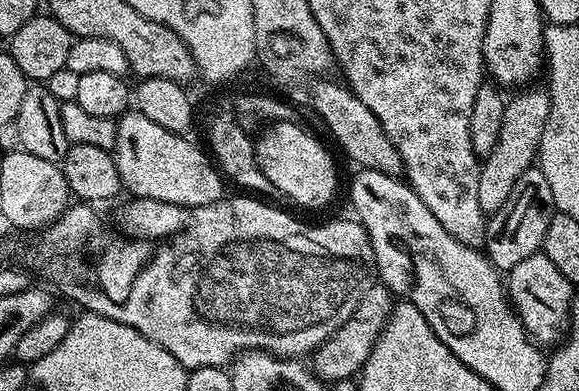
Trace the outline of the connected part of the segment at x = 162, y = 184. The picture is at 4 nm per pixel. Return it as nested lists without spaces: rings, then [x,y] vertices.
[[[129,109],[118,120],[116,164],[120,186],[137,199],[166,201],[170,205],[197,207],[217,203],[225,194],[225,180],[203,146],[195,147],[179,131],[162,129],[141,111]]]

